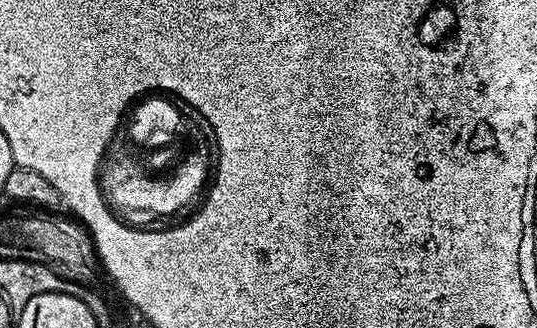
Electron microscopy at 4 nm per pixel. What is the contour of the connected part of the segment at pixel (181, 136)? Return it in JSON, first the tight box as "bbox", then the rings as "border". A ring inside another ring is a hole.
{"bbox":[93,102,221,234],"border":[[[165,102],[165,132],[143,132],[135,126],[135,118],[125,118],[125,130],[105,138],[101,149],[97,162],[109,158],[113,166],[109,166],[109,174],[97,174],[97,162],[93,162],[93,190],[109,186],[113,194],[109,198],[93,194],[93,210],[105,210],[109,218],[113,218],[113,210],[133,210],[129,214],[133,230],[129,233],[173,234],[173,230],[185,230],[189,222],[197,222],[205,214],[205,206],[217,190],[217,178],[221,178],[221,138],[217,138],[217,126],[209,122],[197,102]],[[141,150],[149,154],[145,170],[141,170]],[[201,194],[205,194],[205,202],[201,202]],[[181,206],[193,206],[193,210],[181,210]]]}

